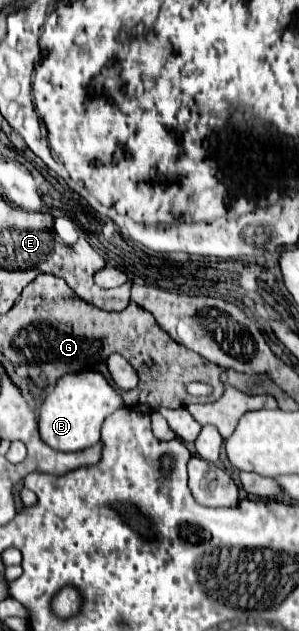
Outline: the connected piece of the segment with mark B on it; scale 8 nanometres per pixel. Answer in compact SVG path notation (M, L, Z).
M73 372L69 376L63 376L63 380L49 390L39 410L41 438L45 444L59 452L79 452L91 448L101 440L101 426L105 418L117 412L119 408L125 408L125 402L121 394L111 388L103 374Z

